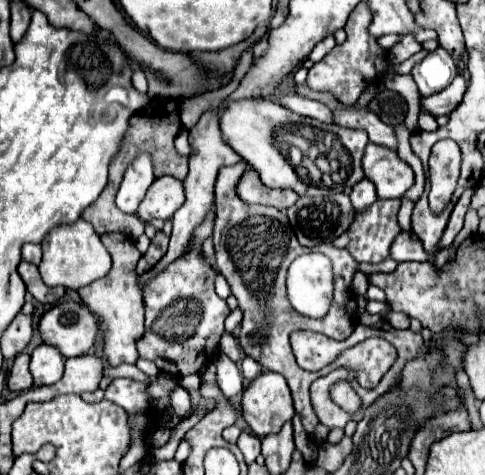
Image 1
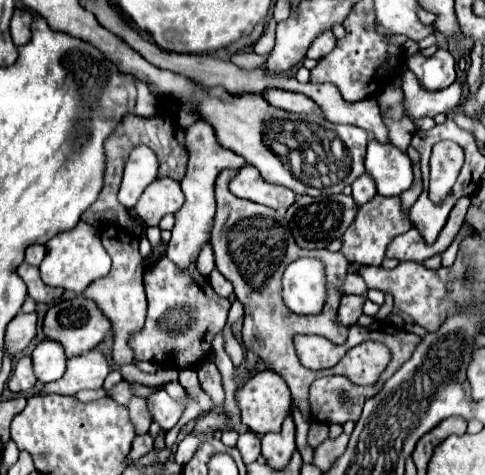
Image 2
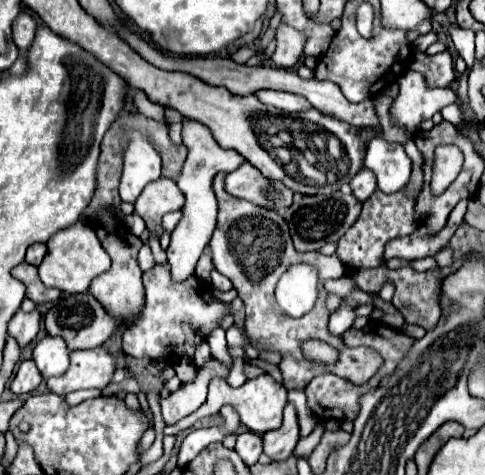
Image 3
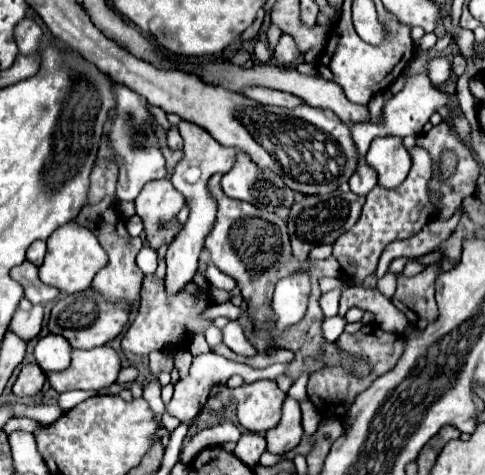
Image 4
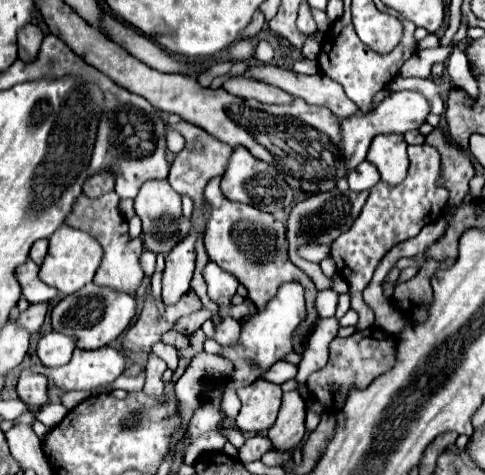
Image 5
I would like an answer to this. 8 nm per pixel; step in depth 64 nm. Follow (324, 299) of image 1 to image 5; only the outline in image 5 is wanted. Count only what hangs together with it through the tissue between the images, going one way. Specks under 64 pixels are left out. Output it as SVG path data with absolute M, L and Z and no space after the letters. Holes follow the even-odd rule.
M284 282L276 296L268 302L268 306L254 314L248 322L242 324L242 334L240 334L240 346L224 348L224 356L230 356L236 370L230 376L236 380L236 388L242 388L246 384L252 384L254 380L260 378L262 372L266 372L274 362L278 362L286 352L292 350L292 332L298 328L298 324L306 318L306 304L304 304L304 288L300 282ZM274 354L280 354L274 358ZM248 360L256 360L258 366L252 366Z

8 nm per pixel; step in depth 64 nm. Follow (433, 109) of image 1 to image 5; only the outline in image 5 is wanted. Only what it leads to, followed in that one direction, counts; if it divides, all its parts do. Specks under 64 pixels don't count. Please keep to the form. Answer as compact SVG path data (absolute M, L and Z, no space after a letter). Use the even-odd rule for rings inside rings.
M402 90L396 94L390 94L374 112L354 114L354 116L342 120L342 124L340 124L342 136L344 136L342 152L346 156L348 168L356 168L366 158L366 152L368 152L374 136L378 136L378 134L406 134L410 130L418 130L426 122L428 114L430 114L430 102L422 92Z

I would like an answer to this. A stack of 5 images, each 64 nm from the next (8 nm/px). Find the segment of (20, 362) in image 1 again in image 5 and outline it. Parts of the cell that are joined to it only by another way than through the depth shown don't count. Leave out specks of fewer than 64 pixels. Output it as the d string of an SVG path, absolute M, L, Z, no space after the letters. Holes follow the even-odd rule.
M22 370L20 380L16 384L16 392L22 402L26 402L30 408L40 408L48 402L48 380L42 374L36 374L32 370Z

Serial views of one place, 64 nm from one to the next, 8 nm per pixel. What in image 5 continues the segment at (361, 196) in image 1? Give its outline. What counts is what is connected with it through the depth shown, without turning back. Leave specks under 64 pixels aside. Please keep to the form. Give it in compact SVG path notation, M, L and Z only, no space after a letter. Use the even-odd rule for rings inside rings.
M368 162L358 164L358 168L354 168L354 170L348 174L348 184L350 184L350 190L354 190L354 192L370 190L378 180L380 180L380 174L378 174L376 168L374 168L372 164L368 164Z

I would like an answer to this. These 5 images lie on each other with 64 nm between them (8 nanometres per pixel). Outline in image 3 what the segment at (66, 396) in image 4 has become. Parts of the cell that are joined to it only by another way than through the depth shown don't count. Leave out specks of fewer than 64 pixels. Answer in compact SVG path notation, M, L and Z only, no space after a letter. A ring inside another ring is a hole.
M76 390L76 392L70 392L66 396L66 400L68 400L68 404L80 404L80 402L84 402L88 398L96 398L100 394L102 394L102 390Z

